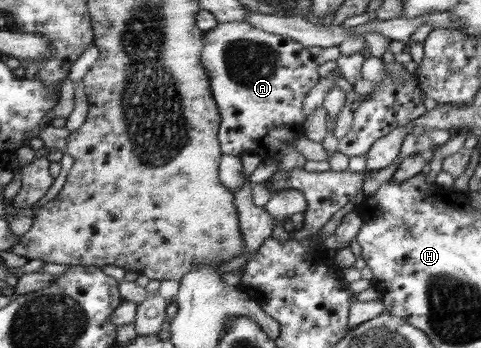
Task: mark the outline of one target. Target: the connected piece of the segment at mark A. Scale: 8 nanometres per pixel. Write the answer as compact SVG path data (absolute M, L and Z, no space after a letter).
M238 21L218 23L216 28L205 33L202 62L209 73L213 97L220 111L218 142L222 155L240 156L242 152L252 152L262 161L278 161L278 171L304 168L308 159L292 146L292 141L303 136L307 117L303 111L304 98L320 80L314 55L292 37L269 33L246 21Z

